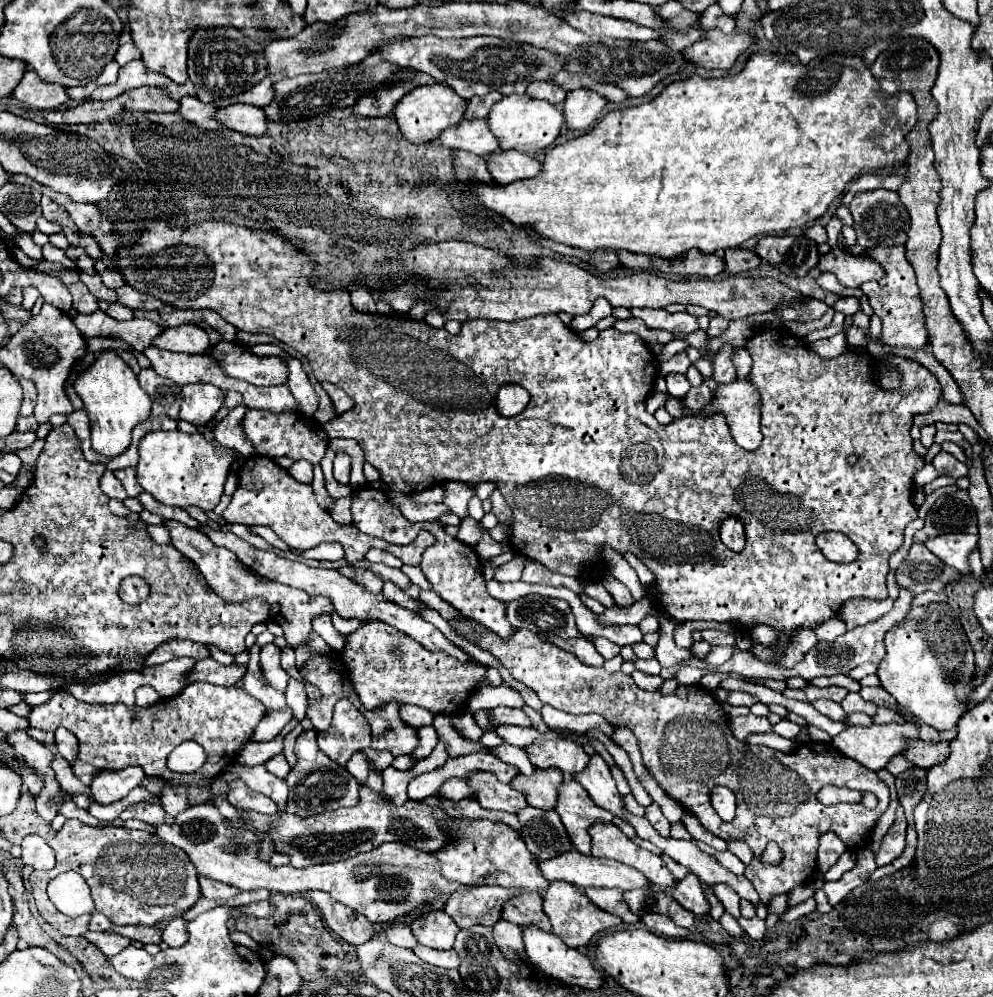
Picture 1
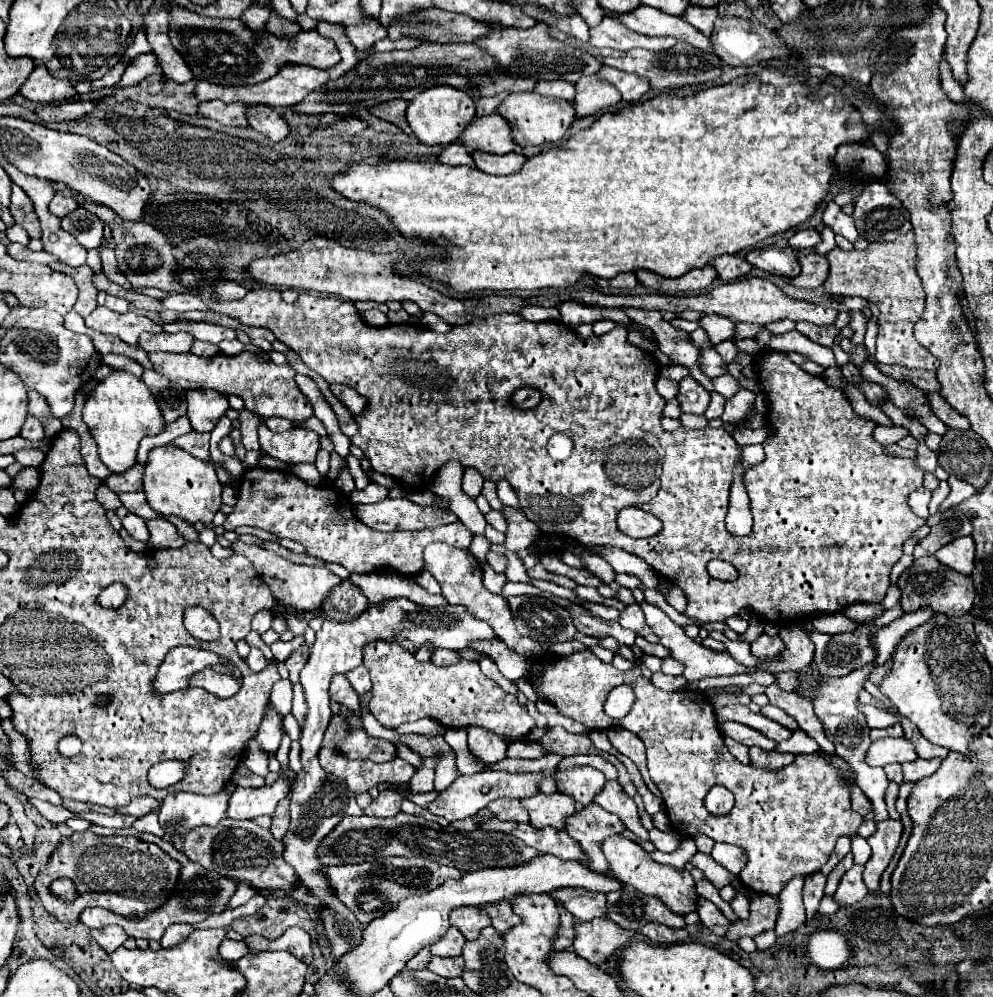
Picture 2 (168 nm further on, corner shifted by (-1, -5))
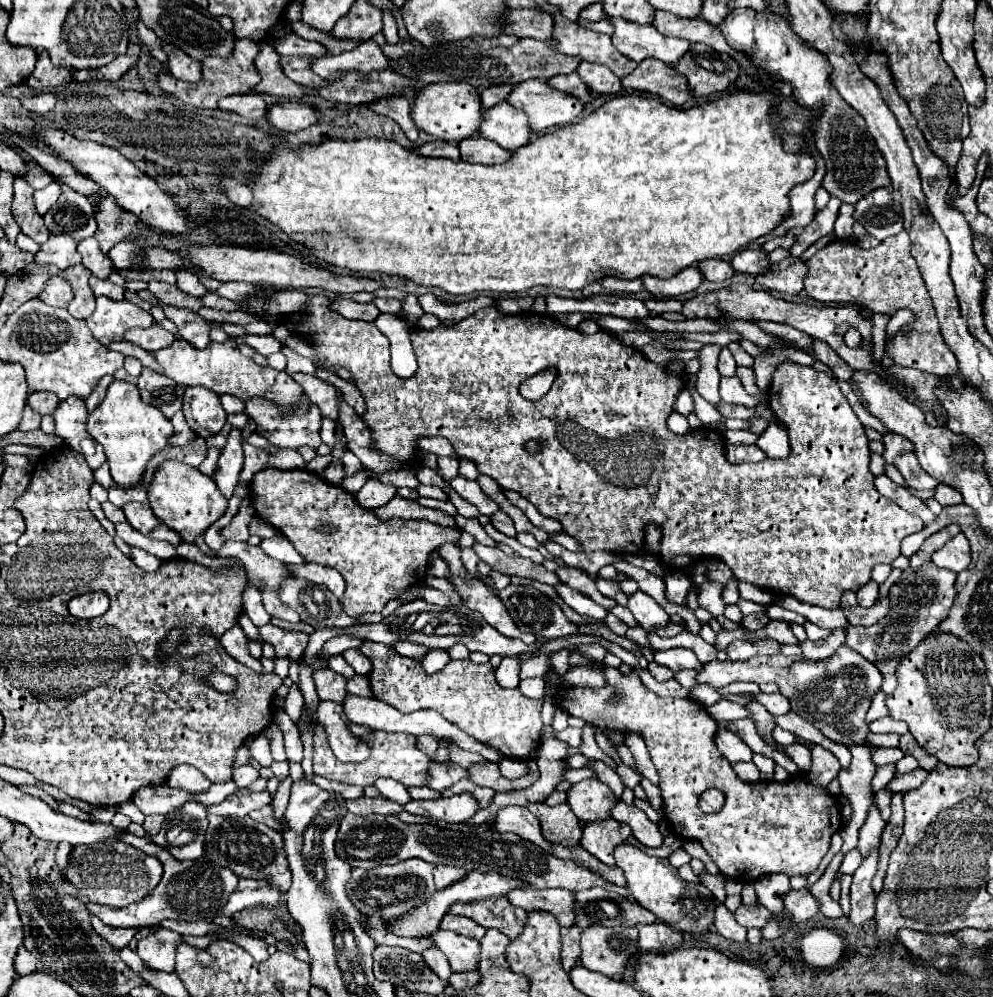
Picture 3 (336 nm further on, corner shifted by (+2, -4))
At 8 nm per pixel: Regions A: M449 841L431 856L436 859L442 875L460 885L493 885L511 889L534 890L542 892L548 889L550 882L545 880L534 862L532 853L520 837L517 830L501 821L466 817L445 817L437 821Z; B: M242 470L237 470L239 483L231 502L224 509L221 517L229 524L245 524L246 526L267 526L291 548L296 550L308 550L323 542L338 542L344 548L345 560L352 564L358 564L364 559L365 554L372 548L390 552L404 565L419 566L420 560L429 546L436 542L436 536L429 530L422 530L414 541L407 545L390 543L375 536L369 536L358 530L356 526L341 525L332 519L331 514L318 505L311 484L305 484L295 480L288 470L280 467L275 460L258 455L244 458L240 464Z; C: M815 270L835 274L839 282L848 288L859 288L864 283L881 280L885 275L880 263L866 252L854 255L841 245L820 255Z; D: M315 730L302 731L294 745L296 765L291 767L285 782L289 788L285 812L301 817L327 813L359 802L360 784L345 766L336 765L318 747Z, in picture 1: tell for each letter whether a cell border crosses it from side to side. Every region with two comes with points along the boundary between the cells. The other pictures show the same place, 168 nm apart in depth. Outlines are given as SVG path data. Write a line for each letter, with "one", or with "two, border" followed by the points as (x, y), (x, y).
A: one
B: one
C: one
D: one

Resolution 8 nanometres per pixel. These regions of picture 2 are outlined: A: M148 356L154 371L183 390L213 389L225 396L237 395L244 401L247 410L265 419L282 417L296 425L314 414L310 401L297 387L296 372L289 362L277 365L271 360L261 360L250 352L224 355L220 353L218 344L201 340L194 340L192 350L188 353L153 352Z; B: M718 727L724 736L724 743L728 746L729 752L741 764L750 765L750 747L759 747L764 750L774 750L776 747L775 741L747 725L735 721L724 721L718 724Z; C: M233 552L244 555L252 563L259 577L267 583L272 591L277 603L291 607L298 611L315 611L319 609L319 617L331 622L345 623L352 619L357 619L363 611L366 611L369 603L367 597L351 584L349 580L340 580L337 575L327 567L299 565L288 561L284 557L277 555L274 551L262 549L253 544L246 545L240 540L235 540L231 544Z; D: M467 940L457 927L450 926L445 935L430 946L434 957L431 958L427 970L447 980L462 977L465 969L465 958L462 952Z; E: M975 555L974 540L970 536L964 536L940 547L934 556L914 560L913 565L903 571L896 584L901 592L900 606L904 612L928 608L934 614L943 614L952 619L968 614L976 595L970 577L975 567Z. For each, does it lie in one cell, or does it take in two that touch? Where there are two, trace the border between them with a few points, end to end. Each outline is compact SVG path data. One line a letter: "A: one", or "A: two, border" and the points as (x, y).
A: two, border (190, 352), (206, 357), (212, 356), (217, 352), (219, 353)
B: two, border (724, 736), (730, 736), (749, 747)
C: two, border (340, 580), (327, 593), (327, 596), (318, 608)
D: two, border (434, 956), (448, 957), (461, 956)
E: two, border (934, 556), (938, 562), (969, 576)

